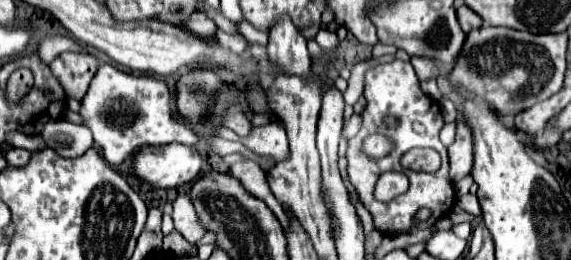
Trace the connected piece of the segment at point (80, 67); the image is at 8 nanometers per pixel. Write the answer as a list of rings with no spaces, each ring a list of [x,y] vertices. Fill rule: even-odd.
[[[63,52],[49,64],[53,76],[63,84],[65,94],[77,100],[85,96],[89,82],[97,72],[97,66],[99,62],[95,56],[75,52]]]

